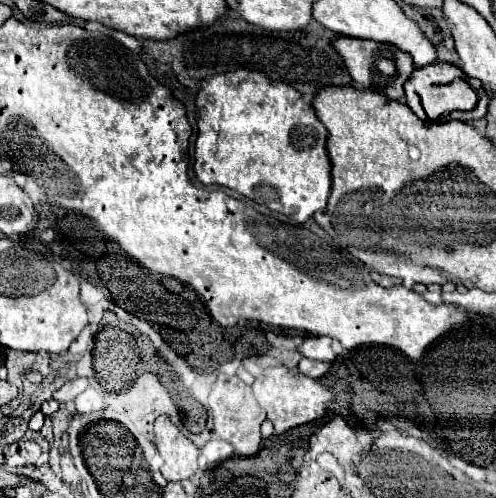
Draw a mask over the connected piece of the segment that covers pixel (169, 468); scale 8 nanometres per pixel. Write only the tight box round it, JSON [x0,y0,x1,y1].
[152,416,198,482]

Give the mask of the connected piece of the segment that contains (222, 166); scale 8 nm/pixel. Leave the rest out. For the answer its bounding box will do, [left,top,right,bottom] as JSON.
[194,68,332,224]

